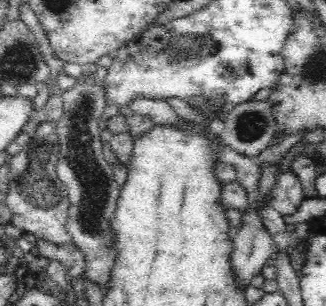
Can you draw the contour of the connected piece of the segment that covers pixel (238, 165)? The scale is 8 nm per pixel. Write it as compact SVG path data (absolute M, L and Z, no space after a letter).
M222 146L217 153L219 161L229 163L237 171L237 181L246 189L248 202L251 205L258 199L258 179L260 179L260 165L254 157L248 157L234 151L228 146Z

